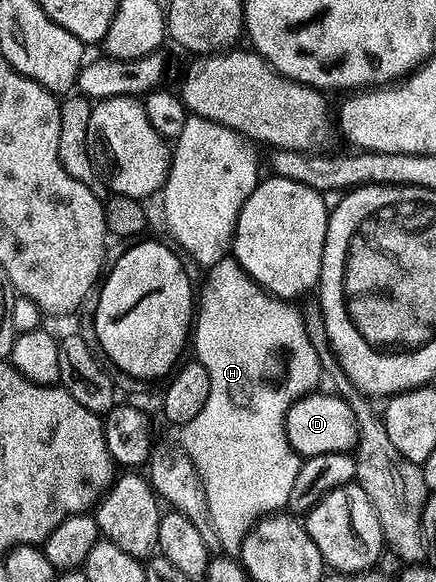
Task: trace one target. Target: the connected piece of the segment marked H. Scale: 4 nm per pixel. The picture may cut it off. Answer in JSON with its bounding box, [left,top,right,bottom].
[182,257,322,556]

